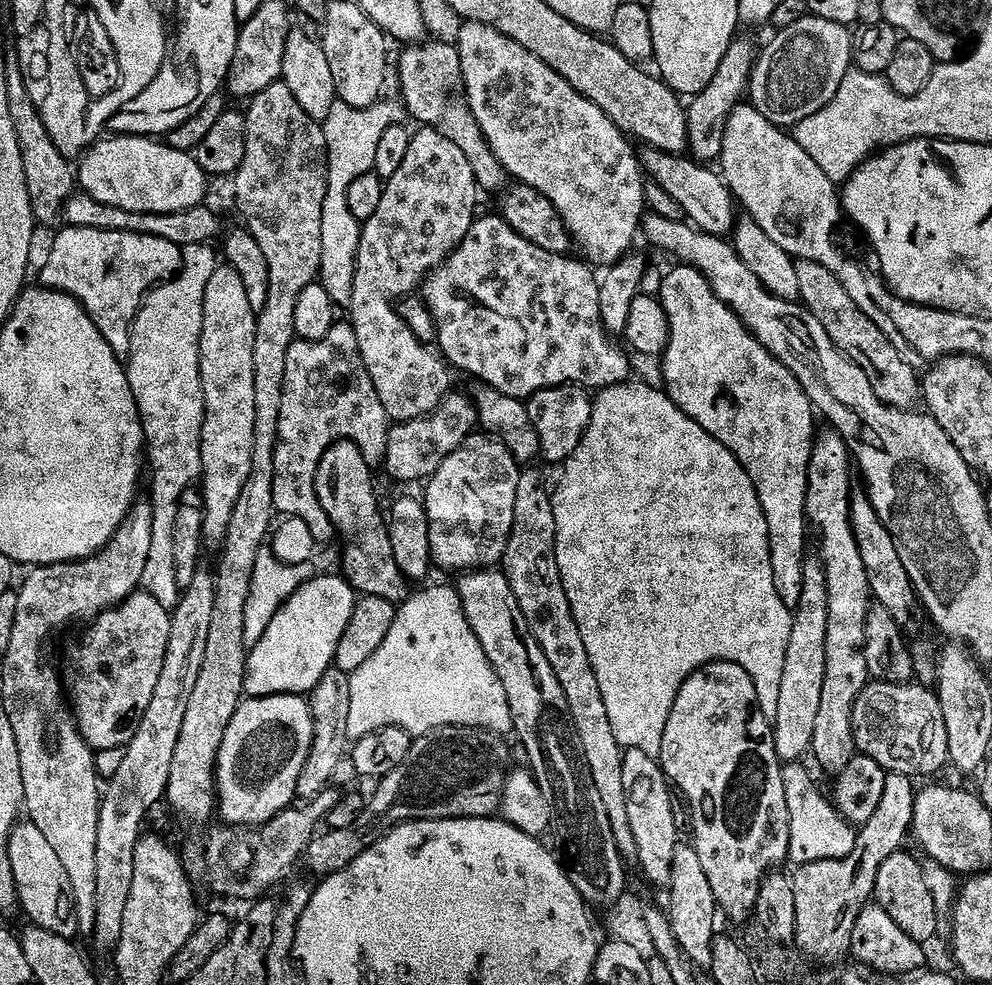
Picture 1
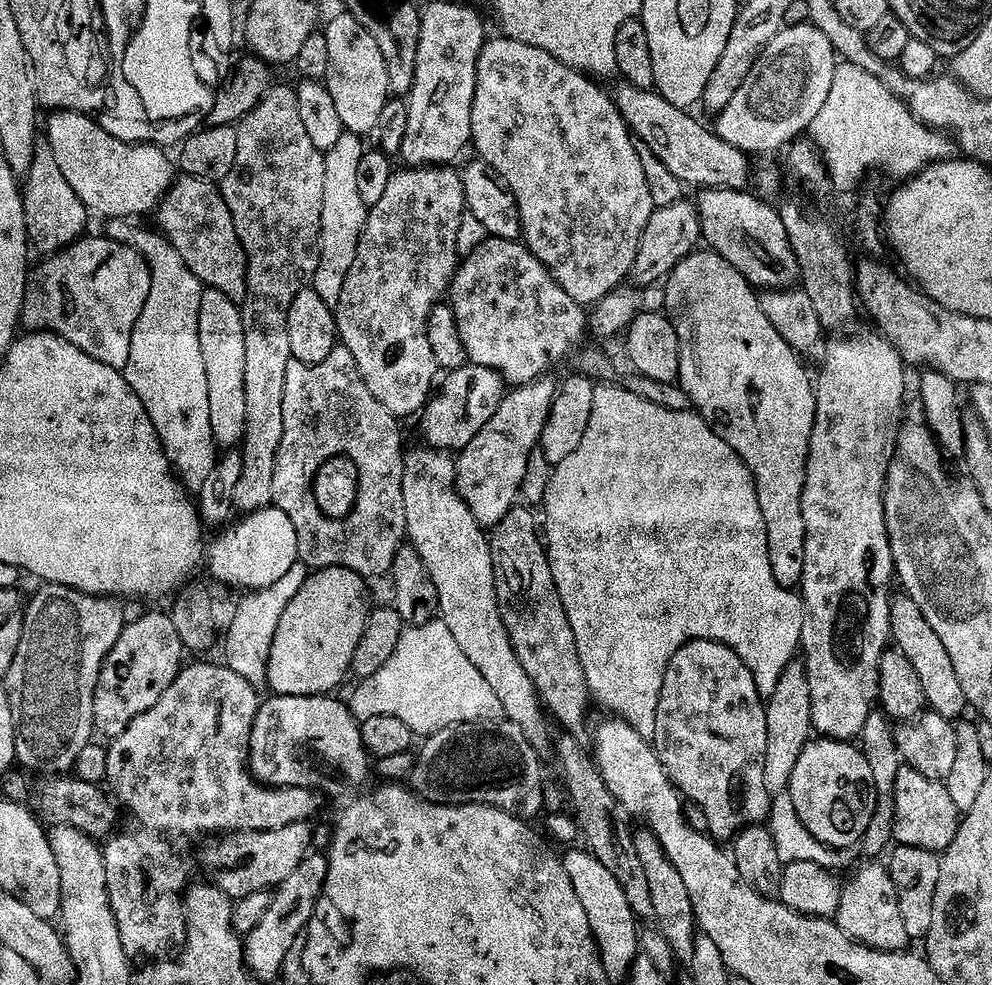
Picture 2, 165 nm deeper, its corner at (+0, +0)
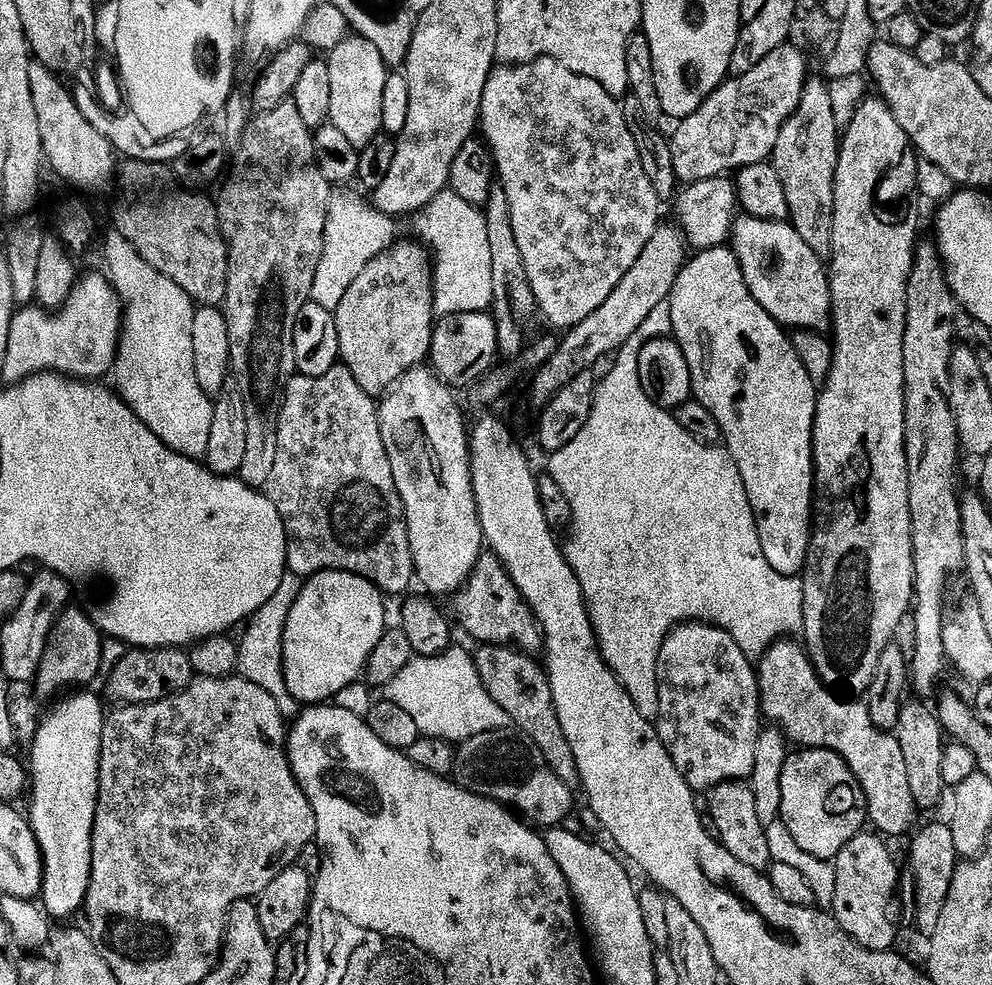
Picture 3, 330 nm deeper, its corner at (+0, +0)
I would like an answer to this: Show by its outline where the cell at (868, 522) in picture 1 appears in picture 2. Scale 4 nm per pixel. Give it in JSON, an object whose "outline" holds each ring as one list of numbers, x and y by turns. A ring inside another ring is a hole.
{"outline":[[906,594,893,595,890,606,890,626,892,627,891,643,895,651,906,654,910,666,914,666,918,679,922,681,925,705,942,718,953,722,959,721,963,717,960,715,966,710,969,711,968,699,962,690,962,682,958,682,958,674,954,671,954,661,946,651,946,646,942,646,934,626,926,622,926,614,918,610,918,602,914,602]]}

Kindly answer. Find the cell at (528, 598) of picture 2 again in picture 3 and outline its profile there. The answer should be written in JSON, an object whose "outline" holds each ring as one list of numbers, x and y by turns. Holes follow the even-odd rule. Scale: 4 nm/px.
{"outline":[[491,550,481,552,470,578,459,592,451,597,450,603,456,611,456,620,481,645,515,645,522,652,536,654,543,649,544,634,536,615,522,598,518,586,510,578,504,564]]}

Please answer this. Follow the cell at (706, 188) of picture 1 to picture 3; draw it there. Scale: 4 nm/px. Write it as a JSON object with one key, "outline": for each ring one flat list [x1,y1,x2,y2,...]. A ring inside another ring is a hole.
{"outline":[[747,214,737,215,736,223,732,226,730,247,742,266,750,294,754,294,758,306,762,306,762,310,766,310,770,318,774,318,788,330,807,330,821,334,829,331,832,322,832,281,829,269,821,256,814,254,814,250,810,250,810,246,802,242,802,234,798,234,791,223,763,220]]}

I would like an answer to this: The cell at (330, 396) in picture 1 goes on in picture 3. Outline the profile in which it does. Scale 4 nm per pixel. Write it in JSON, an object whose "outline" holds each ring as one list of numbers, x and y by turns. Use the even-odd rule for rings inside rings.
{"outline":[[346,366,332,368,321,376,293,376,288,384,284,405,278,417,278,458,274,458,274,471,270,473,270,482,266,486,266,495,274,502,278,514,284,523,288,535,288,571,301,578,316,576,320,572,349,572,366,578,389,597,399,592,407,593,408,587,414,584,416,567,410,550,408,523,404,517,404,503,398,494,398,486,394,486,394,474,390,470,390,458,386,454,386,446,382,442,380,429,380,409,377,401,354,378,354,374]]}

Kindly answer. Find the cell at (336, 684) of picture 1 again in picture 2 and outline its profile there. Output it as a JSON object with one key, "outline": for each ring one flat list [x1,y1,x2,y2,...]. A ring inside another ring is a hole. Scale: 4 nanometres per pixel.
{"outline":[[223,663,191,664,181,668,170,690,166,690,166,694,162,694,162,698,158,698,158,702,150,706,146,714,138,714,138,718,128,724,126,731,115,737,106,748,106,780,108,784,112,783,111,795,136,823,125,832,117,831,102,848,110,906,118,922,122,946,130,958,160,956,175,944,177,947,187,933,186,893,190,887,188,860,176,849,175,840,183,836,212,838,217,834,235,832,277,831,291,823,311,821,312,815,320,808,321,793,311,788,269,787,260,793,261,785,254,782,248,763,250,689,246,678,234,674,234,670]]}

